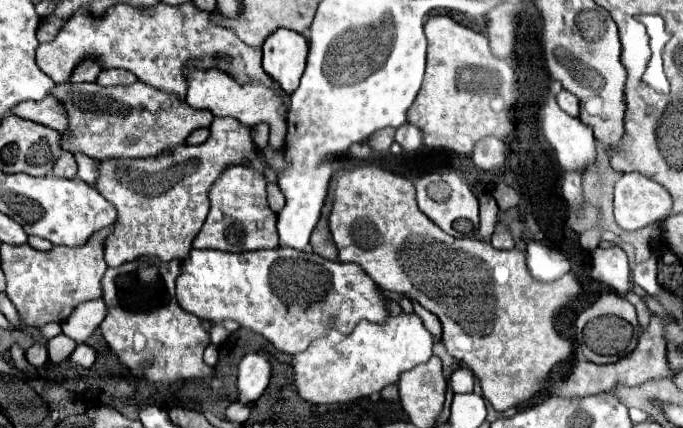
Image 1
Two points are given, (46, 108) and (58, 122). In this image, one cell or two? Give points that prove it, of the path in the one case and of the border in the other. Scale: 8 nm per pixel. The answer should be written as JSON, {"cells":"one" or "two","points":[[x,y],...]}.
{"cells":"one","points":[[53,116]]}

